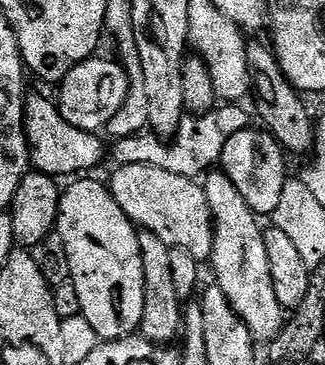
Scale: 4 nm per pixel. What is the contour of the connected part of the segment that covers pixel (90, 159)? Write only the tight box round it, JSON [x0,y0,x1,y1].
[25,94,107,177]

